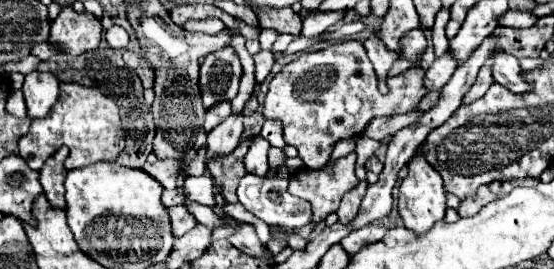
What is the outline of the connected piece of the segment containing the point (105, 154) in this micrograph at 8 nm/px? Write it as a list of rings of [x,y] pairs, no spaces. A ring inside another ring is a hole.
[[[61,83],[59,101],[43,119],[33,119],[29,133],[19,139],[19,153],[29,167],[39,171],[45,159],[51,157],[61,145],[67,145],[71,151],[65,161],[67,169],[85,167],[97,161],[115,161],[125,147],[125,135],[115,101],[103,95],[99,89],[89,89],[79,83]]]

